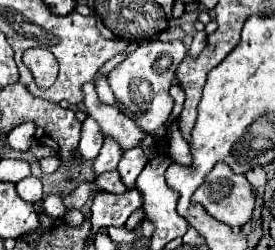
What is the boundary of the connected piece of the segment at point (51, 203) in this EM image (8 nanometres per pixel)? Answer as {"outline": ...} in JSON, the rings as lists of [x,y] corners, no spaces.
{"outline":[[[57,195],[45,197],[45,199],[43,199],[43,205],[45,205],[45,213],[47,213],[47,215],[53,215],[53,217],[59,217],[59,219],[61,219],[61,217],[67,213],[65,205],[61,205],[61,197],[57,197]]]}

